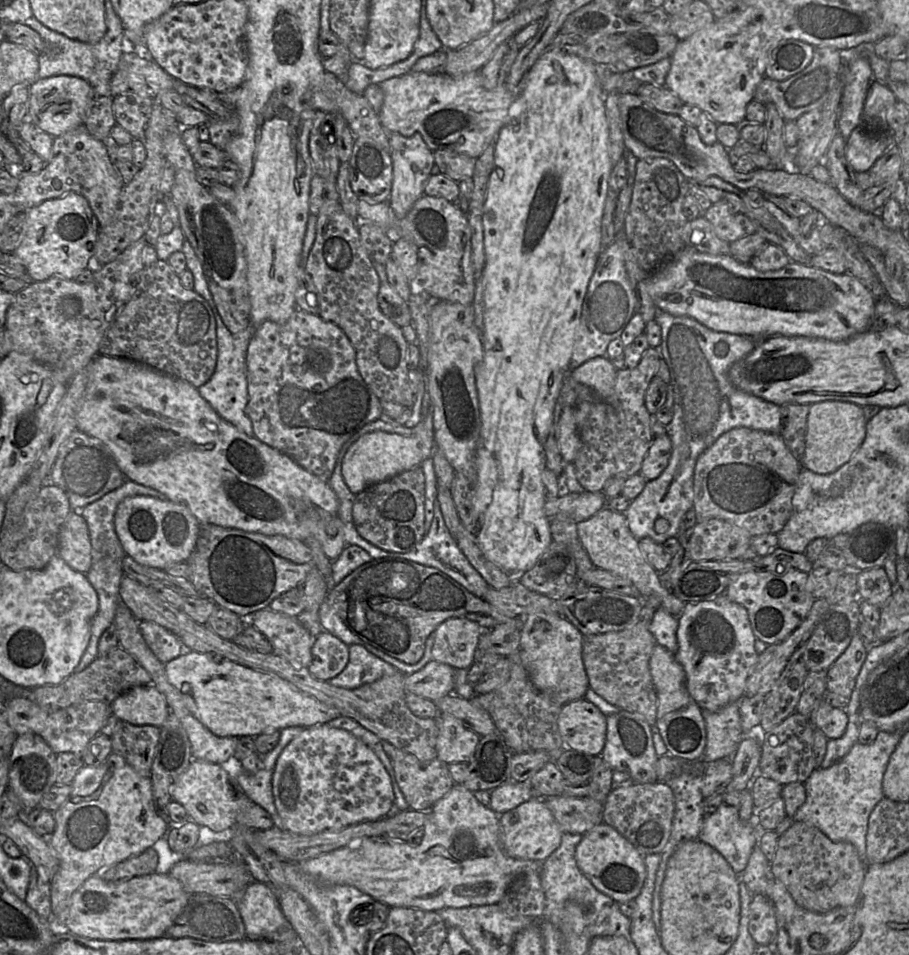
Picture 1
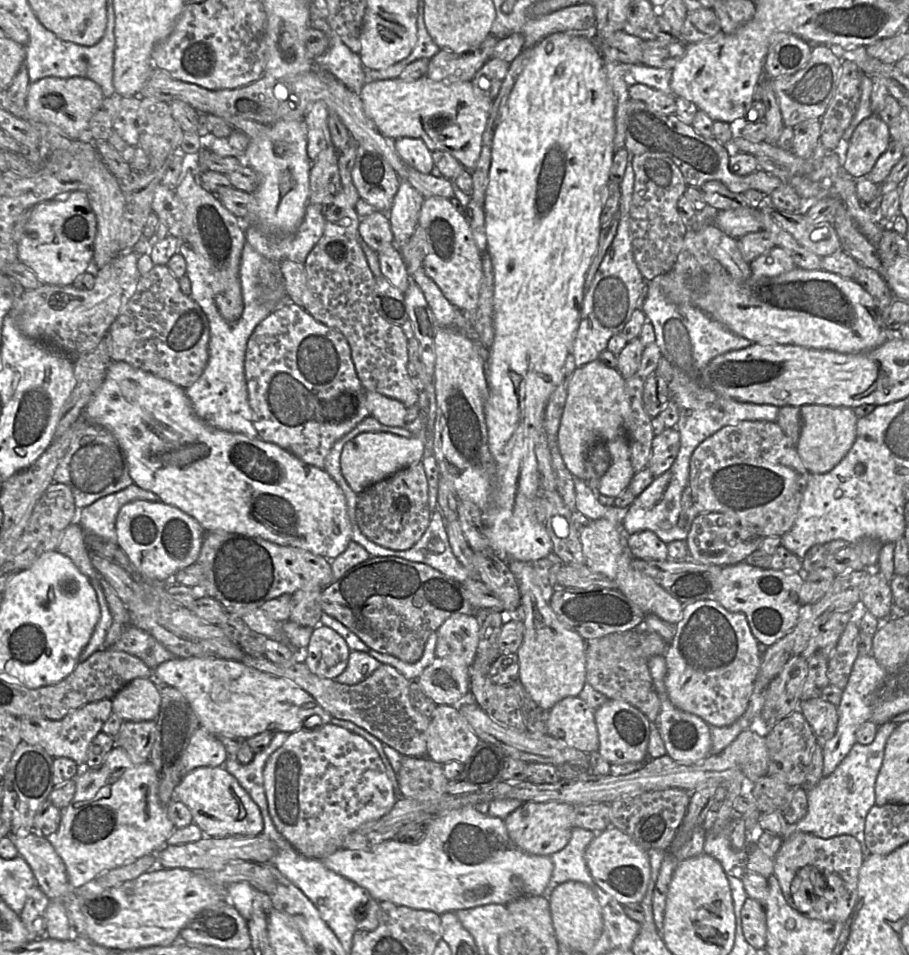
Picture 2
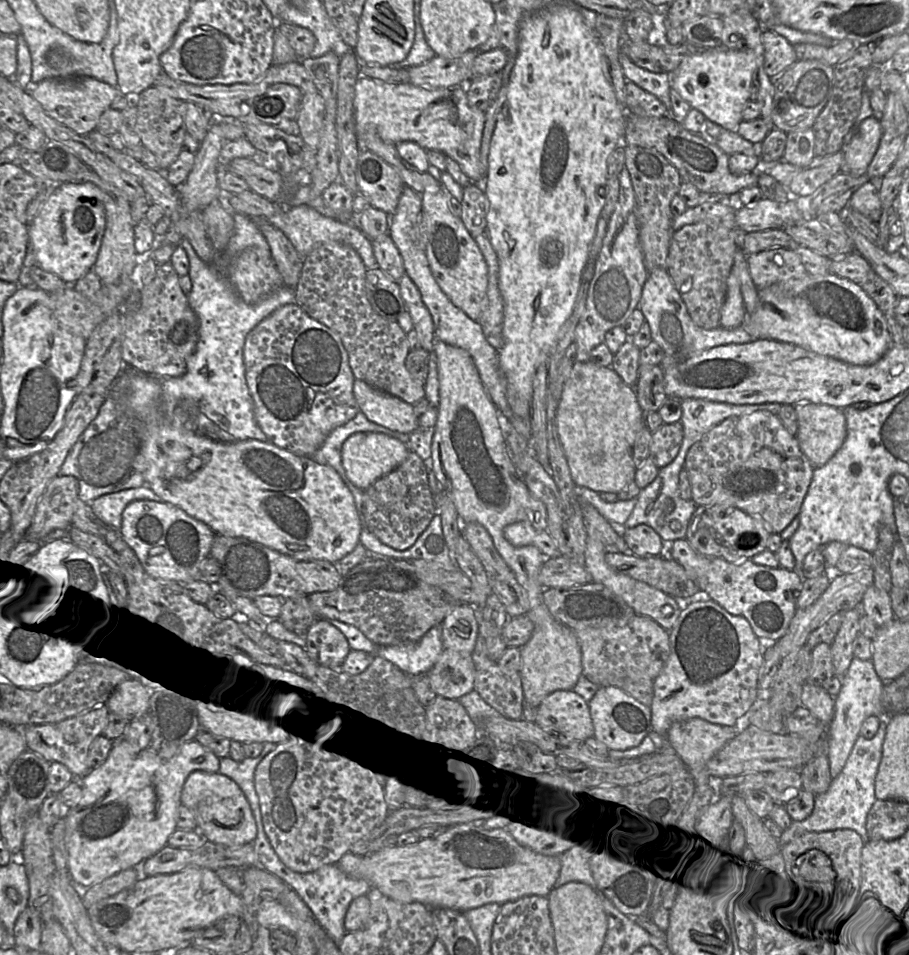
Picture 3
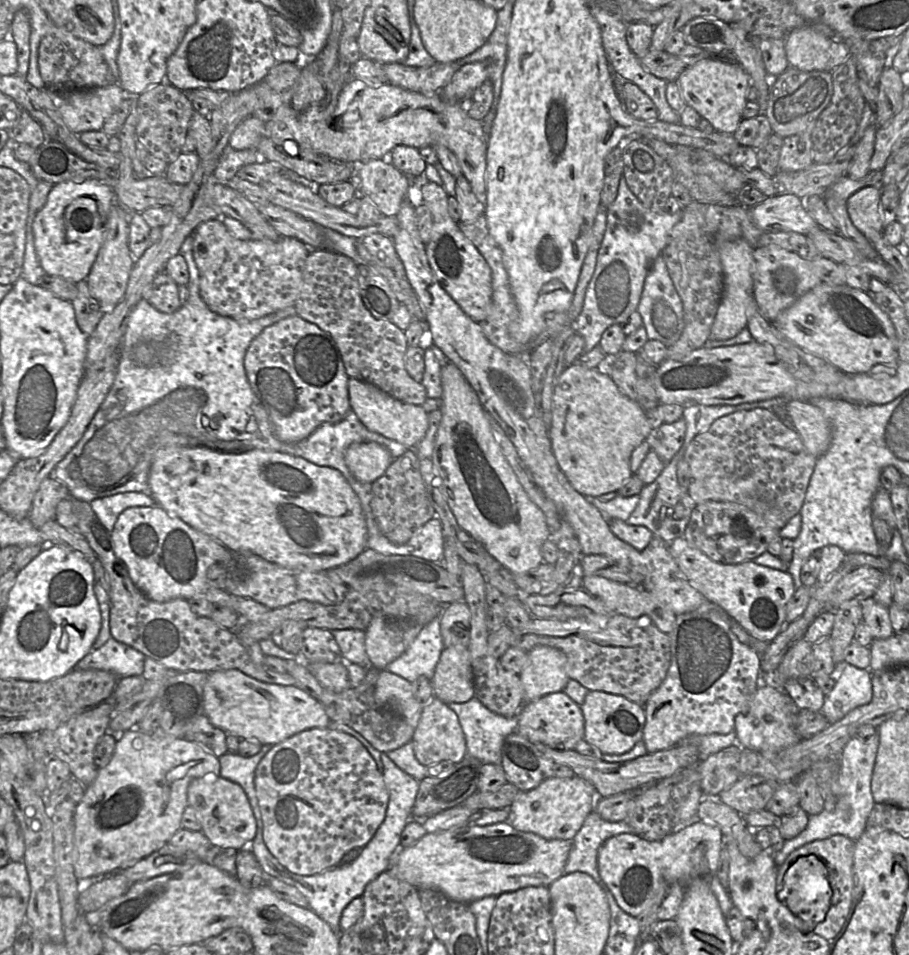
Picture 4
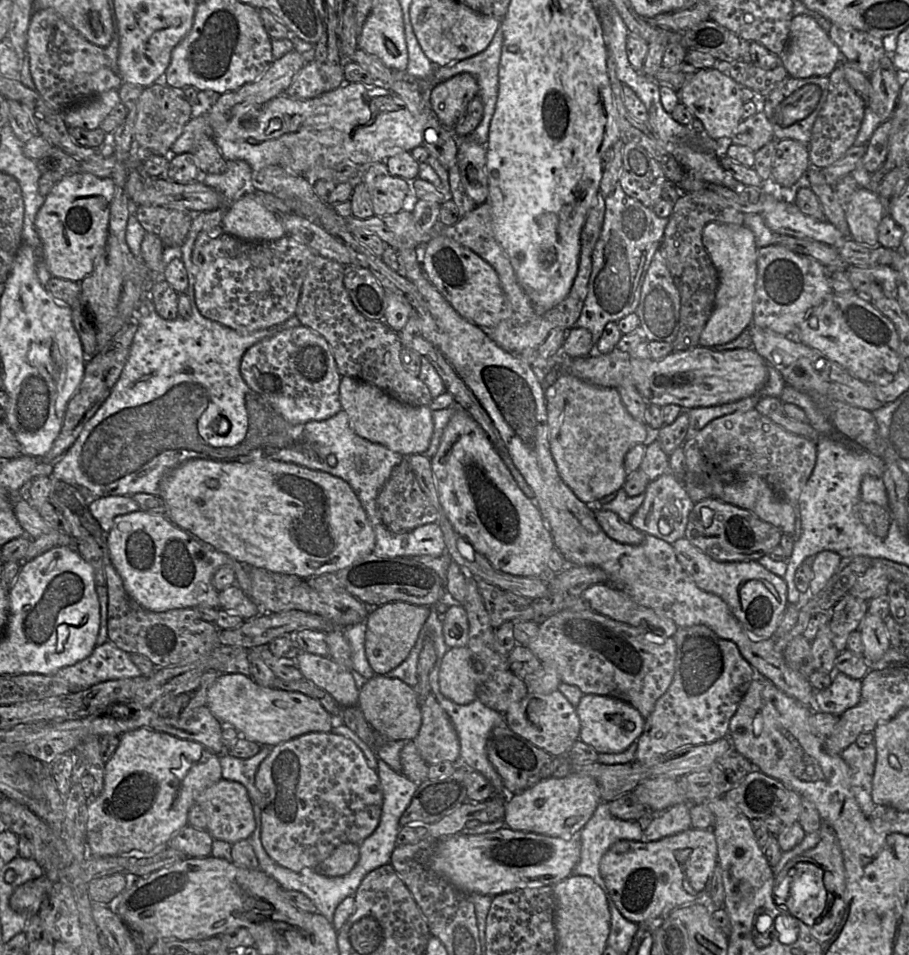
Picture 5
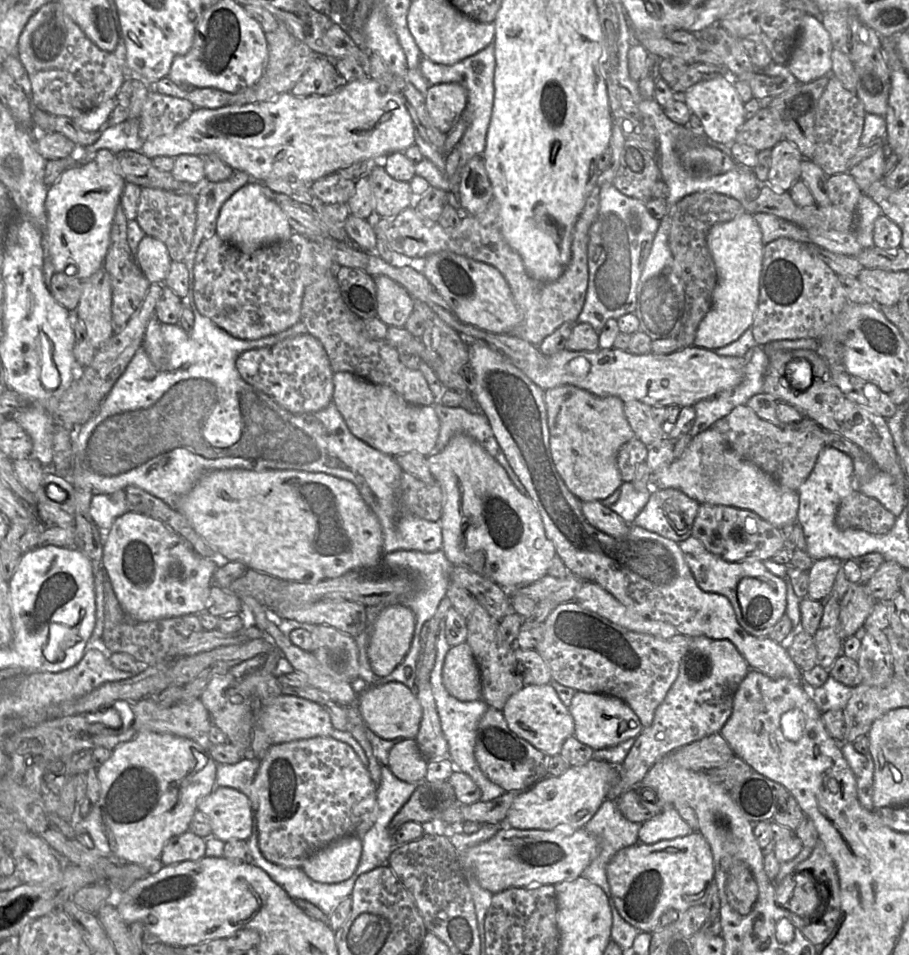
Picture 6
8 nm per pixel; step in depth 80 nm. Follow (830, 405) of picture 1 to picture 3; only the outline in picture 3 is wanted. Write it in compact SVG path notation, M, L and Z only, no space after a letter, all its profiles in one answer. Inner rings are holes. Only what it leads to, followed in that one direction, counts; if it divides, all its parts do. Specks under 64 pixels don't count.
M814 403L794 405L801 457L812 468L826 464L841 448L847 435L840 408Z

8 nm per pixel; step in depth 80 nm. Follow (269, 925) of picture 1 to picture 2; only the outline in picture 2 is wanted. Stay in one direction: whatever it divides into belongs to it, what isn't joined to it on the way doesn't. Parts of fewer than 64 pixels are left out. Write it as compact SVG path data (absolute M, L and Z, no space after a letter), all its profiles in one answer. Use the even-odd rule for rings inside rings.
M246 882L228 885L227 898L246 921L257 909L262 909L267 915L273 908L272 901L266 893L258 891Z

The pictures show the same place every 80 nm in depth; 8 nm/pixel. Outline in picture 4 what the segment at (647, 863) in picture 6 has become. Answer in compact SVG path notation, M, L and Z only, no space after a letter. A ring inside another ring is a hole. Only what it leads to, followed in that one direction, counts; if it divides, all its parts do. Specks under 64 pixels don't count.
M700 820L656 841L646 841L633 833L621 833L608 838L599 848L598 871L619 907L638 918L650 907L658 887L667 887L668 893L672 884L689 886L693 880L710 880L716 873L722 838L717 826Z

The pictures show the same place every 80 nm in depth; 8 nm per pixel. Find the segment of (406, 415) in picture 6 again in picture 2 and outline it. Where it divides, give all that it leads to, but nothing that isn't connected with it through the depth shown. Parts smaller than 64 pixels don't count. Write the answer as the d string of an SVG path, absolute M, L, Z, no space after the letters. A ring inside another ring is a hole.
M366 391L370 416L386 426L405 427L407 407L400 401L372 391Z

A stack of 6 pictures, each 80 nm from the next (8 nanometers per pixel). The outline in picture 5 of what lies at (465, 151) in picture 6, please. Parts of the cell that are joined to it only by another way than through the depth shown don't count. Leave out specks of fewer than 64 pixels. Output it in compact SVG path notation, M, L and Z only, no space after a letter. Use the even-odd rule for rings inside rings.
M499 26L489 45L480 53L447 66L434 66L433 80L444 82L459 73L469 73L477 81L483 103L483 116L478 126L467 136L478 144L486 145L491 119L495 110L499 88L499 65L503 46L503 31Z

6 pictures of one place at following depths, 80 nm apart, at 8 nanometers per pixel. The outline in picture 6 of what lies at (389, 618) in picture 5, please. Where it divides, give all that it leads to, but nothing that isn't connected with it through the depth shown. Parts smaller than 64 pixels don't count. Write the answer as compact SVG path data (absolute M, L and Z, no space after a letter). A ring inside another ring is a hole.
M403 603L386 606L374 622L367 656L372 671L379 677L389 675L407 654L415 630L416 619Z

